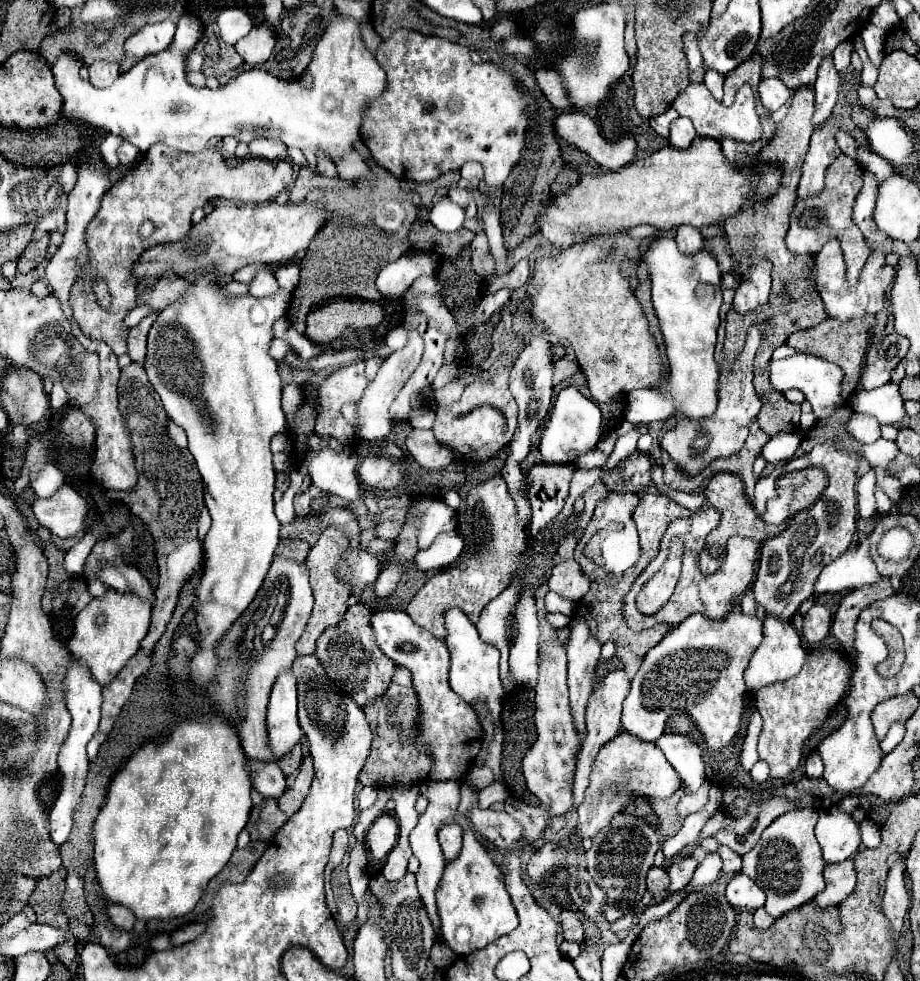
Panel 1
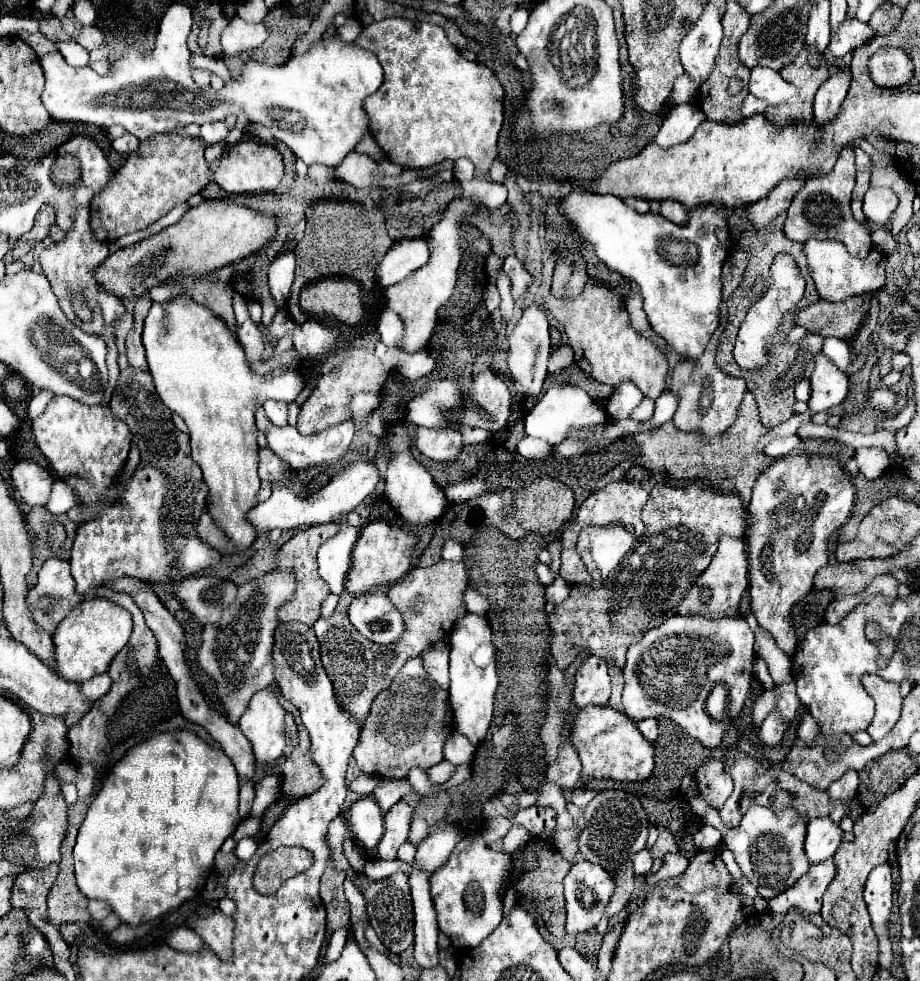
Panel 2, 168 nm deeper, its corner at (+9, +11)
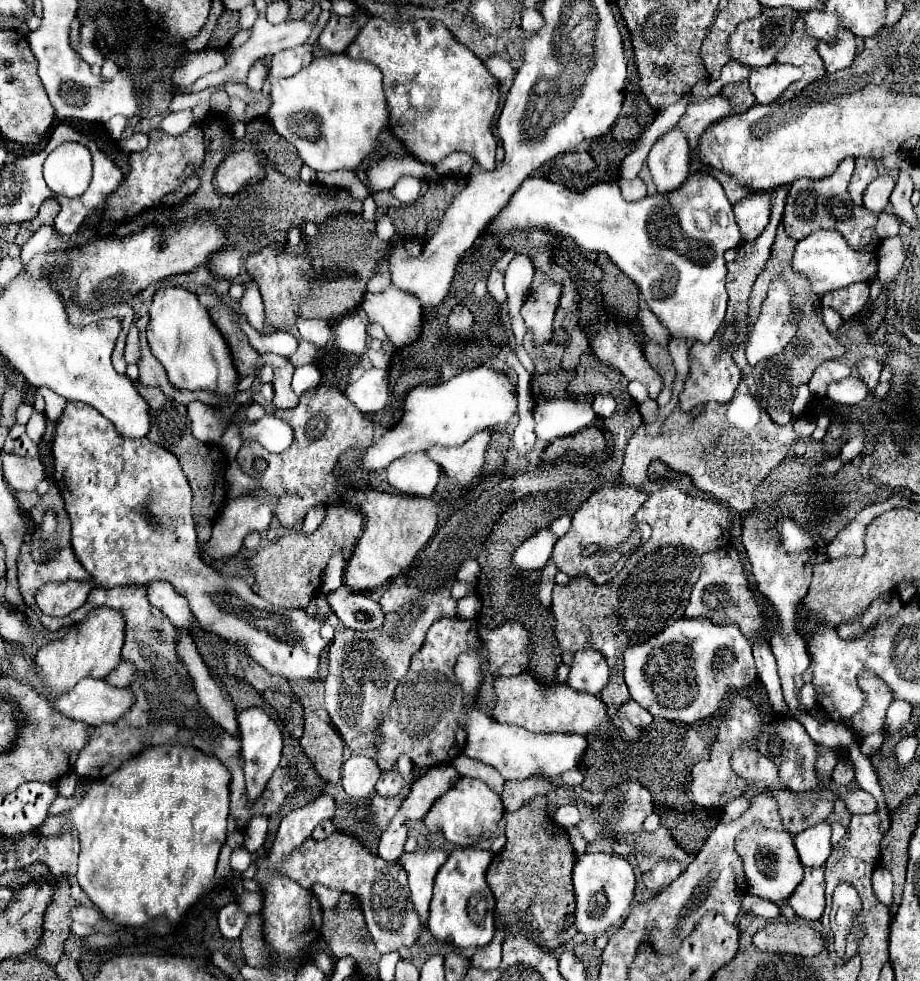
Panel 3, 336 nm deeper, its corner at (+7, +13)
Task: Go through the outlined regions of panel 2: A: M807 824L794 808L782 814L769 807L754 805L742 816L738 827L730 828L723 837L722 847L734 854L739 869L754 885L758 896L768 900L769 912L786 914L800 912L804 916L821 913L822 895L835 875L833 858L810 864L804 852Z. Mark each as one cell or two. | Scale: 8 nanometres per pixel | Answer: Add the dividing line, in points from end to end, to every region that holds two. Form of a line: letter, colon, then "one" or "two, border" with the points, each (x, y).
A: two, border (811, 864), (793, 885), (768, 900)

